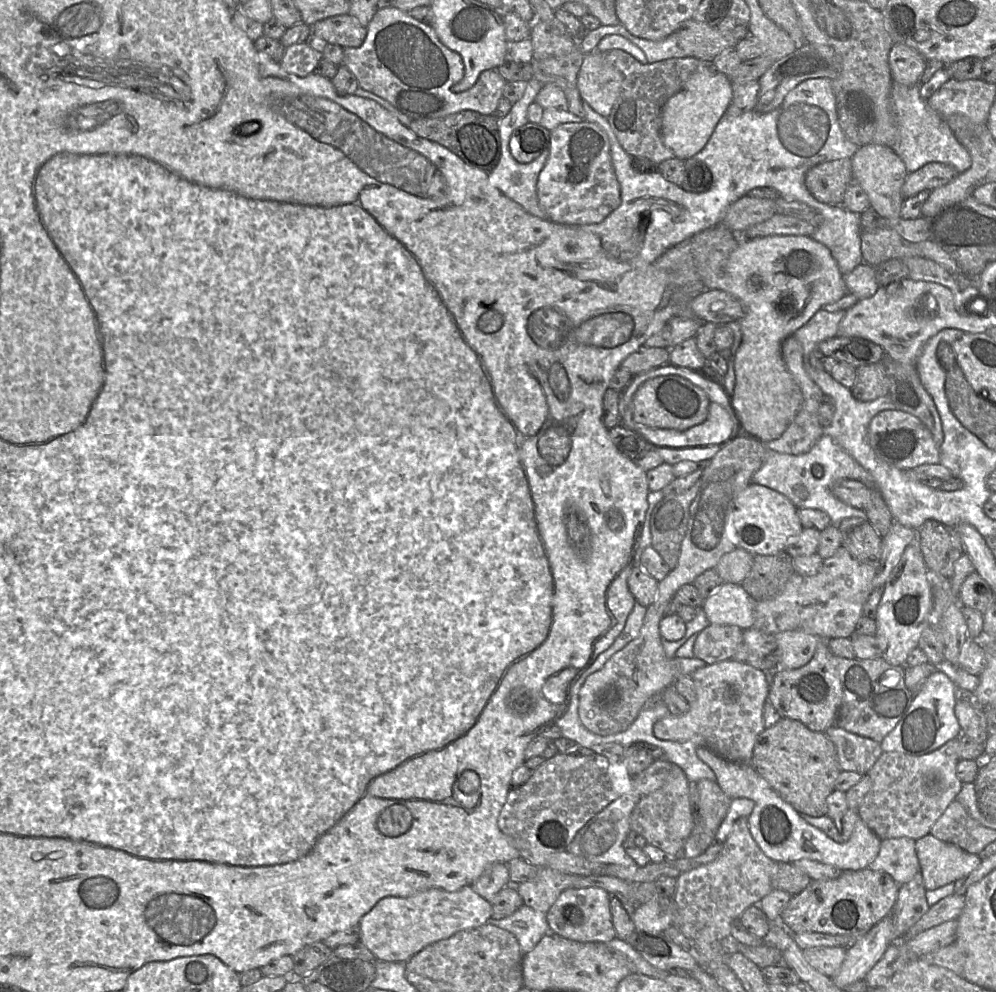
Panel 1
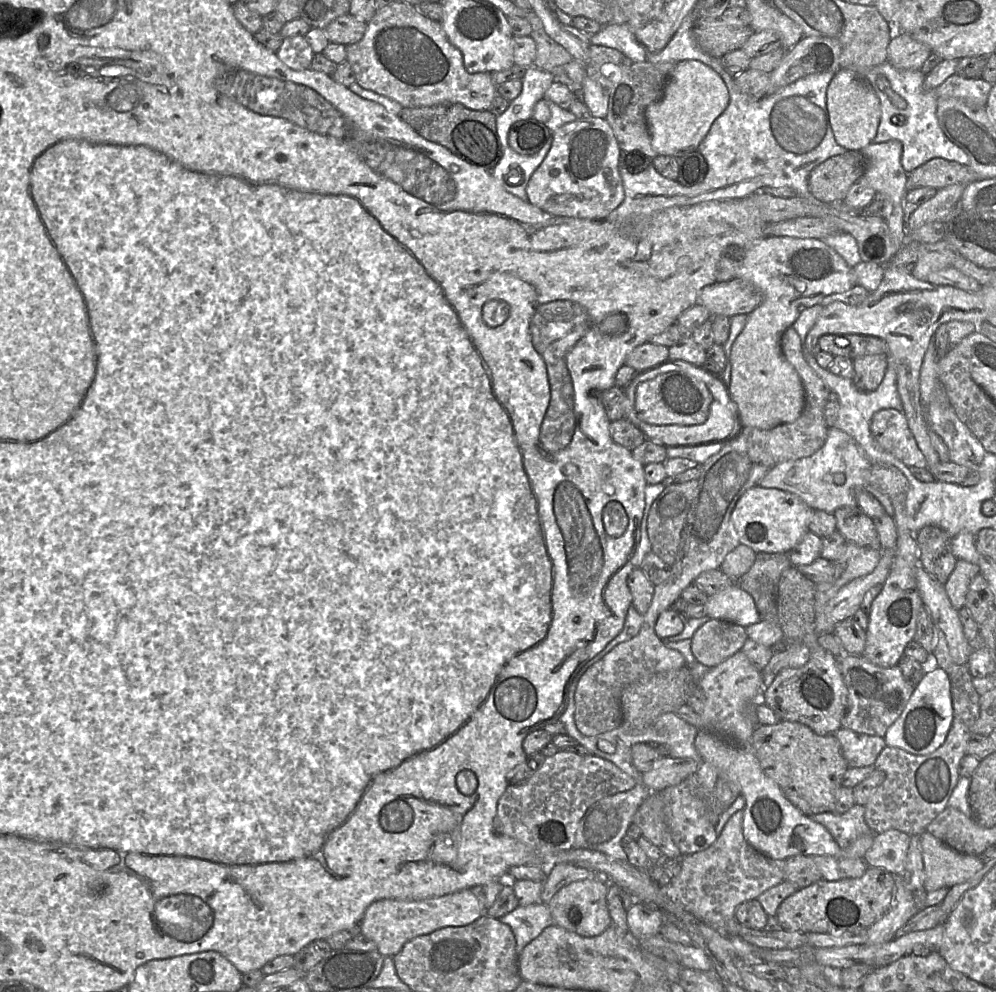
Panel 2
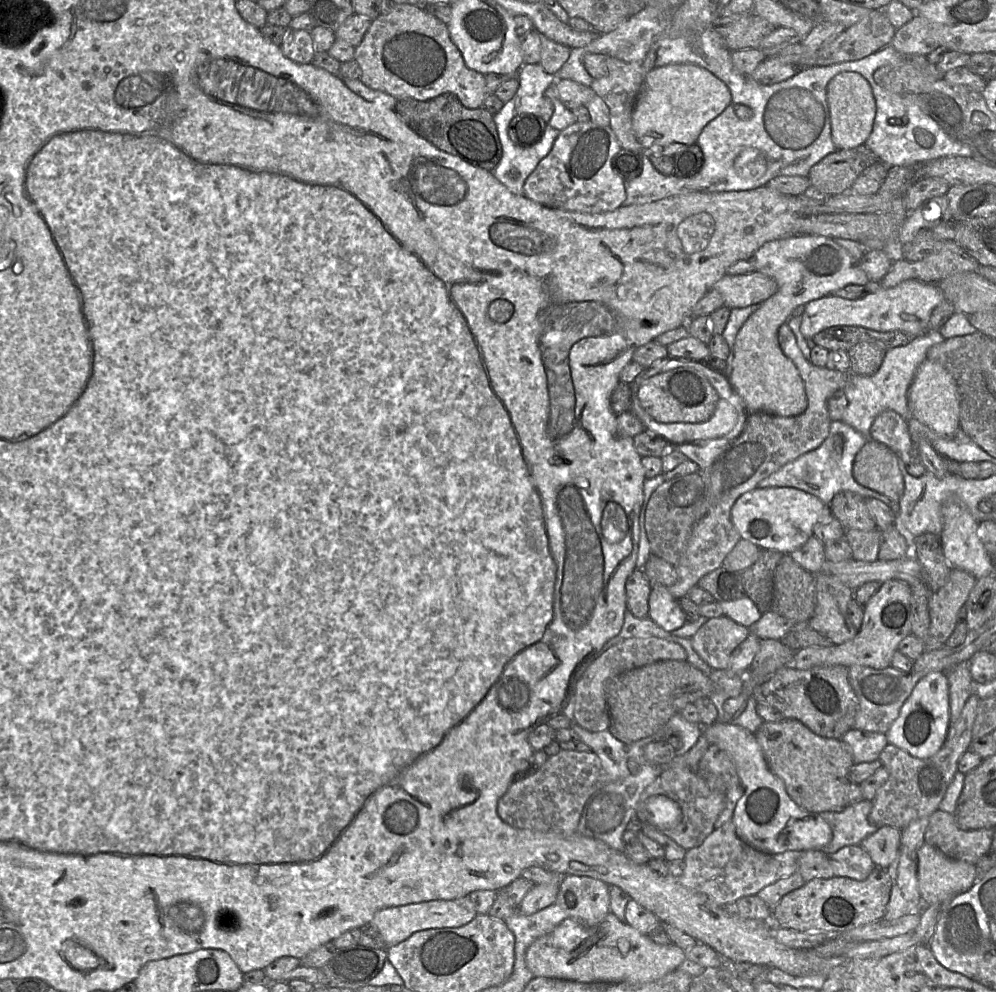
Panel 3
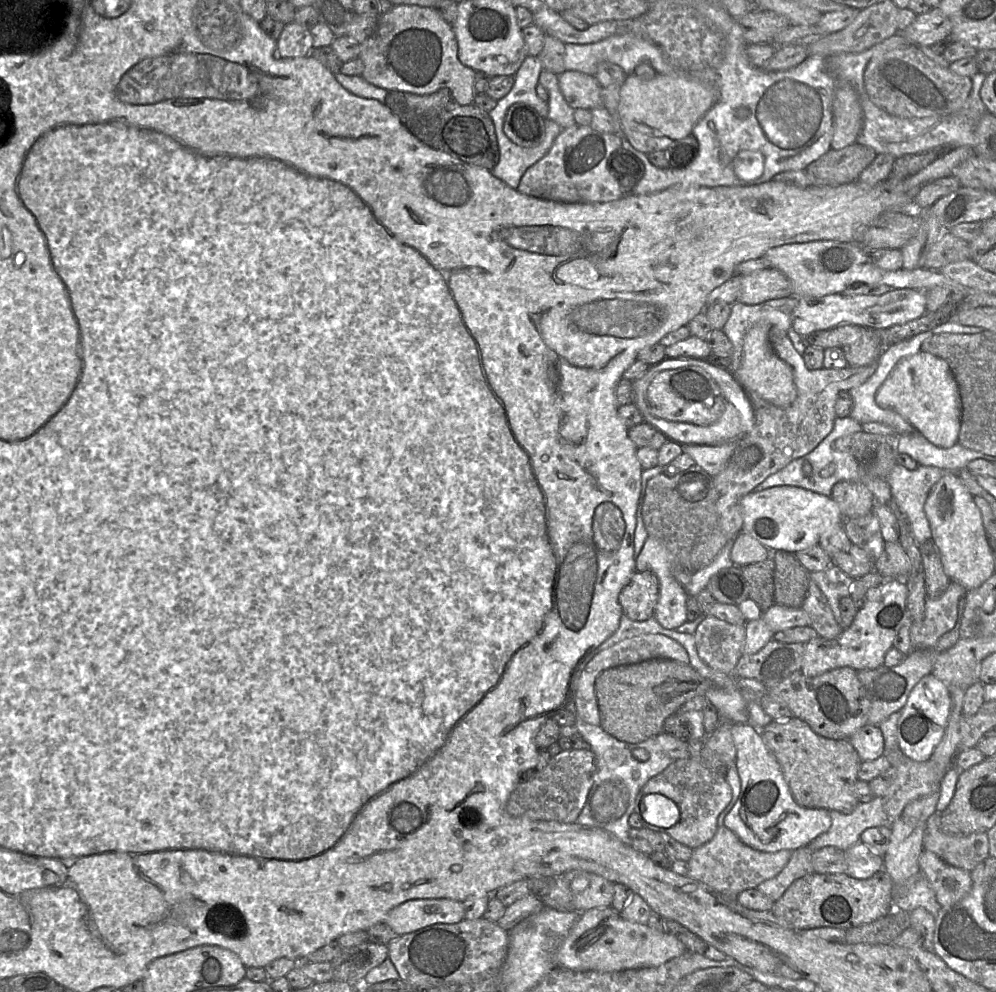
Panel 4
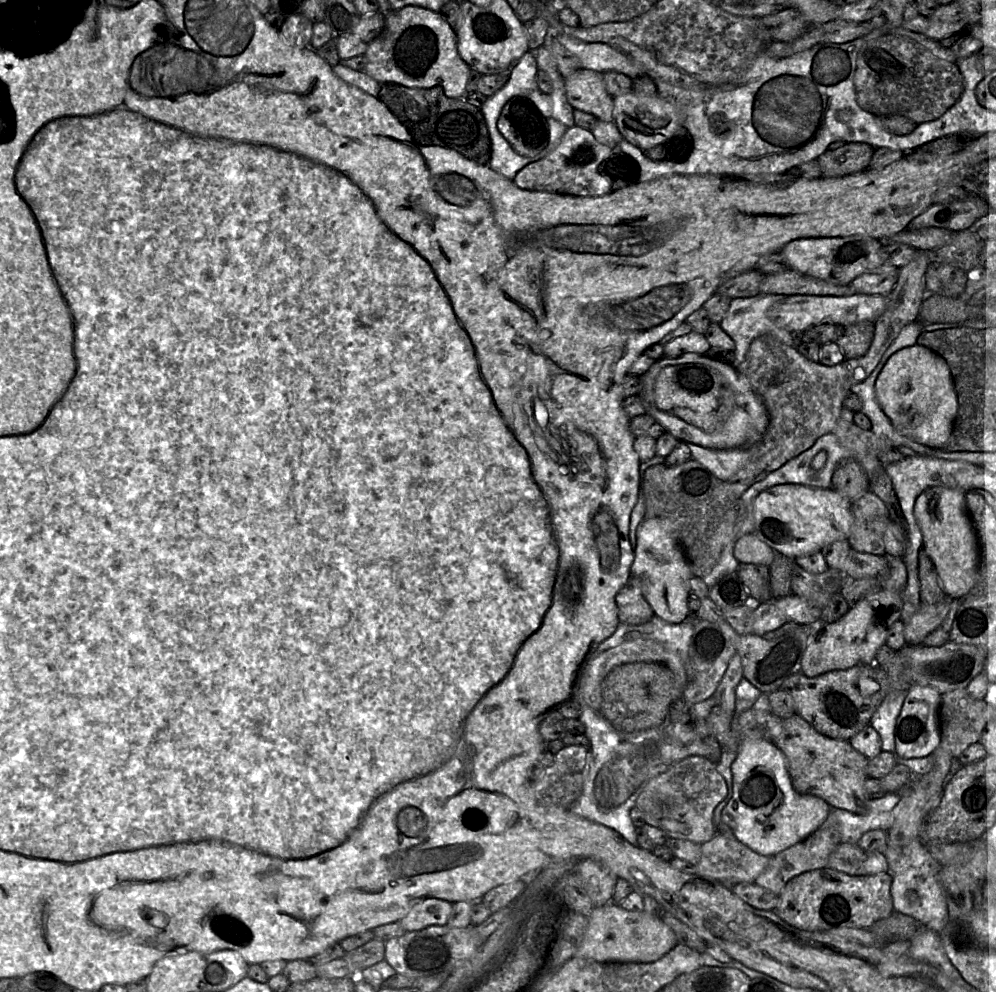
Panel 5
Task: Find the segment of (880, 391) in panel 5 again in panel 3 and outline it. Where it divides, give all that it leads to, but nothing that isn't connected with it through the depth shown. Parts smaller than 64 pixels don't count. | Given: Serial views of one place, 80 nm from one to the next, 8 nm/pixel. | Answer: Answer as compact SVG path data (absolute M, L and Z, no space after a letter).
M926 358L917 368L909 386L908 406L912 417L940 436L952 437L960 428L959 396L956 383L940 364Z

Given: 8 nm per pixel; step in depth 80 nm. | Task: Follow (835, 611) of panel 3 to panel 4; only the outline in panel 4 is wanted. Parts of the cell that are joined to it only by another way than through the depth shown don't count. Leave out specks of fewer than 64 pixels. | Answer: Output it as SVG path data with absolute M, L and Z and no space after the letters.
M810 580L807 597L802 605L810 618L810 626L825 639L838 637L843 628L835 618L833 611L818 585Z

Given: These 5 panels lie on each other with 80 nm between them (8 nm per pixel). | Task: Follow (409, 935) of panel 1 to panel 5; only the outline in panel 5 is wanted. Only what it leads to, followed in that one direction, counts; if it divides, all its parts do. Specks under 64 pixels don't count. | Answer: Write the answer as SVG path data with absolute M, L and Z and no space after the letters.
M427 898L411 905L399 922L405 931L421 930L432 925L446 925L453 904L439 898Z

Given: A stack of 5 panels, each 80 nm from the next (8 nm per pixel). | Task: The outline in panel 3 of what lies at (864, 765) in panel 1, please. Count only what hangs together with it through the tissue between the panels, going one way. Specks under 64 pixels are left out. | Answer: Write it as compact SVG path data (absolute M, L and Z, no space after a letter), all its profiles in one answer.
M850 729L841 740L852 753L854 764L873 762L887 746L886 734Z

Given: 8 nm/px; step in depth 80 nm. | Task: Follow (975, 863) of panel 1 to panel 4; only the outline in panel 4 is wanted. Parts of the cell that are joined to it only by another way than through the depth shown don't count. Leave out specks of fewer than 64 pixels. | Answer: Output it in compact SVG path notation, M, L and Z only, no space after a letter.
M922 850L918 865L942 907L957 903L972 888L970 871L946 863L931 851Z

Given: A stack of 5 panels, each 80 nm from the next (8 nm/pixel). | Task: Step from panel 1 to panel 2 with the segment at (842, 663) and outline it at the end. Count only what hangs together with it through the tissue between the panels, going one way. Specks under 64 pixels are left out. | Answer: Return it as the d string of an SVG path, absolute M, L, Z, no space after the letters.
M844 655L839 659L840 670L844 683L848 690L848 705L842 727L860 734L885 737L888 728L901 716L910 697L912 696L916 683L906 679L898 666L883 668L862 655Z

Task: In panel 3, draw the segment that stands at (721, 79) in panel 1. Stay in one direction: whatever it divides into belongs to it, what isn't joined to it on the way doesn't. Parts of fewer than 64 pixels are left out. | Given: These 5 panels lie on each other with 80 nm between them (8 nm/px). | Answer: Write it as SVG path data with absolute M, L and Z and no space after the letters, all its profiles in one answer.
M692 63L655 67L645 75L632 113L632 128L638 141L649 155L661 154L673 157L687 146L697 143L703 128L719 116L730 103L731 93L728 87L705 68Z

